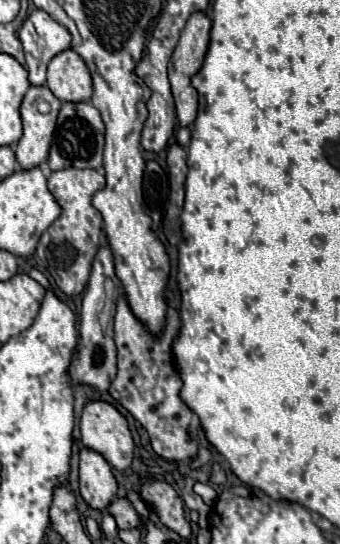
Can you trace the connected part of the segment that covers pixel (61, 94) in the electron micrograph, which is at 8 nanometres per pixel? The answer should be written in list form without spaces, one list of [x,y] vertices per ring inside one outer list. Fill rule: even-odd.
[[[66,49],[48,63],[48,87],[60,101],[80,103],[92,97],[92,77],[78,53]]]

